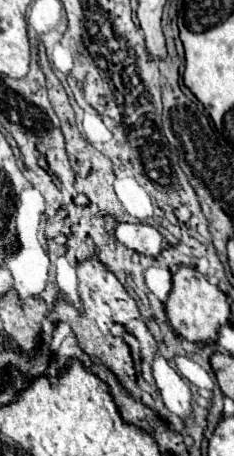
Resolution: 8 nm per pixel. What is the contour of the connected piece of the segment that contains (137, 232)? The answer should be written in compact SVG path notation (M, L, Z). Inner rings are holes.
M122 222L116 228L116 238L126 248L130 248L130 250L134 250L138 254L150 256L150 258L156 258L162 252L162 240L164 238L156 228L152 228L148 224Z

